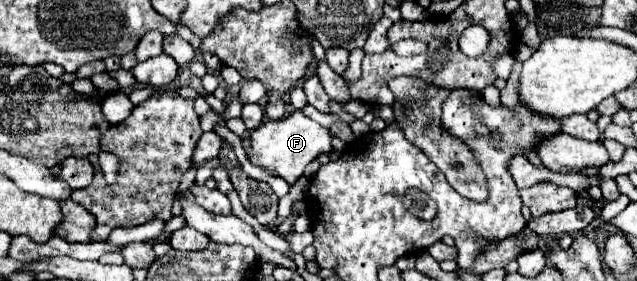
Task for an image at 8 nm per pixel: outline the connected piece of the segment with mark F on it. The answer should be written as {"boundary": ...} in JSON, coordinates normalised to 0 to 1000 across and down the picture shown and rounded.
{"boundary":[[[471,391],[458,399],[446,427],[414,434],[396,470],[399,477],[392,477],[392,527],[386,534],[389,569],[405,598],[427,605],[430,626],[446,633],[452,655],[462,655],[474,626],[474,605],[484,591],[484,577],[490,577],[499,548],[521,534],[521,484],[515,456],[487,427]]]}

